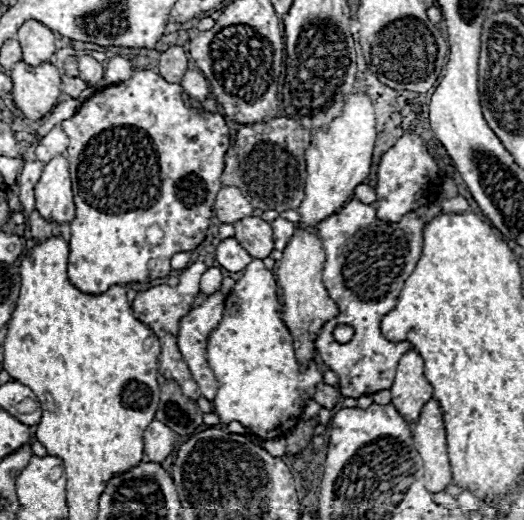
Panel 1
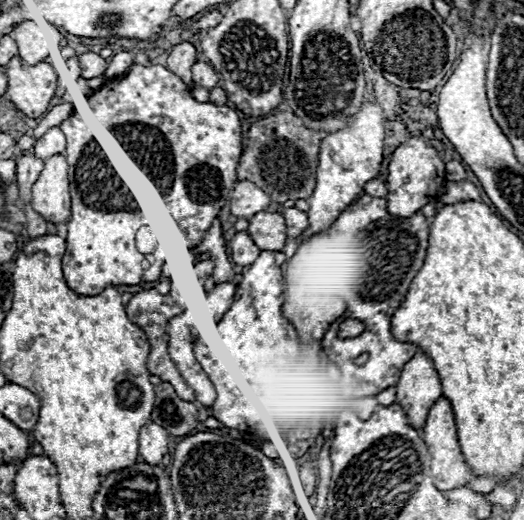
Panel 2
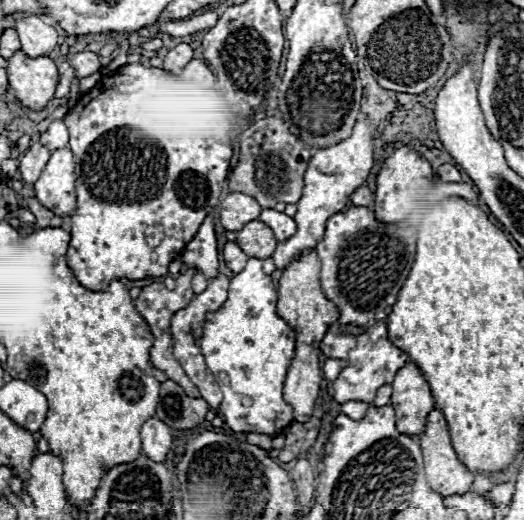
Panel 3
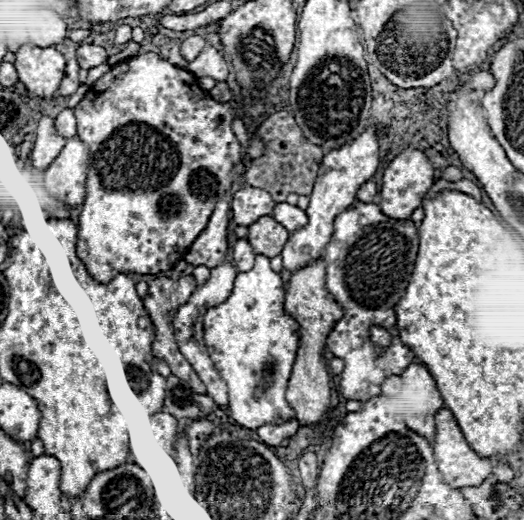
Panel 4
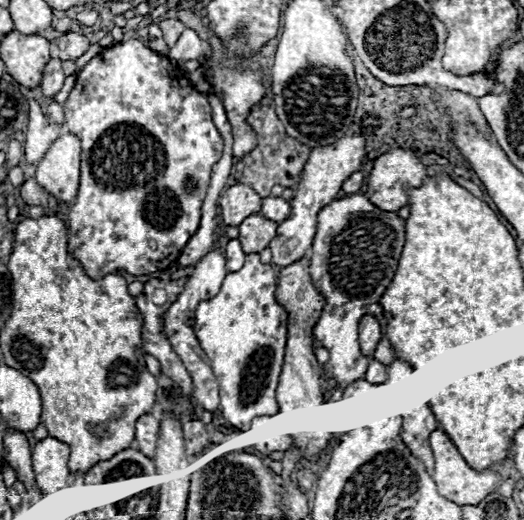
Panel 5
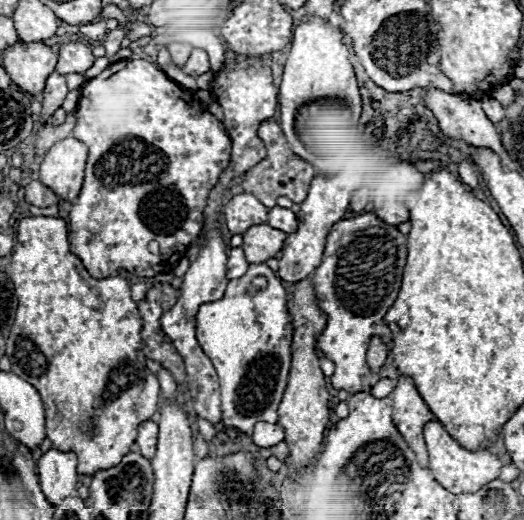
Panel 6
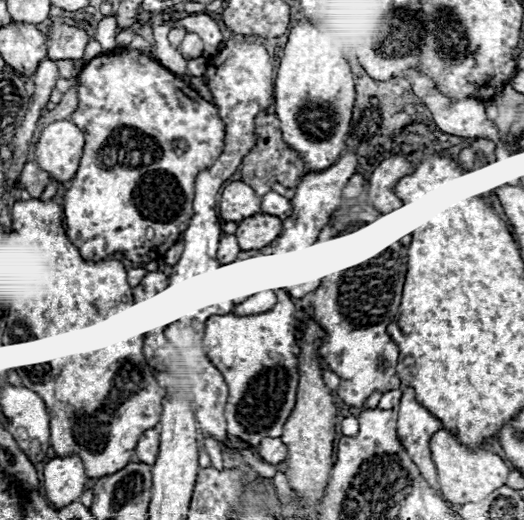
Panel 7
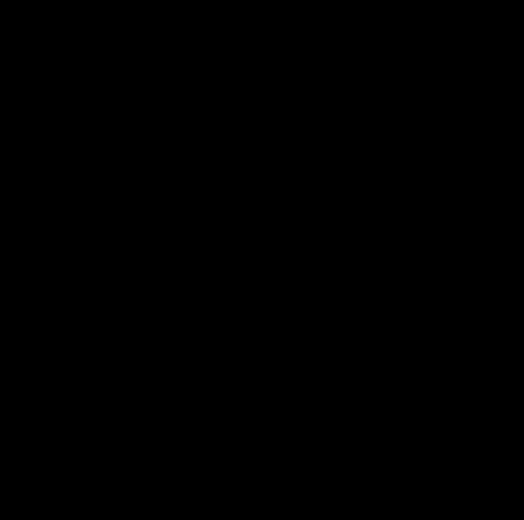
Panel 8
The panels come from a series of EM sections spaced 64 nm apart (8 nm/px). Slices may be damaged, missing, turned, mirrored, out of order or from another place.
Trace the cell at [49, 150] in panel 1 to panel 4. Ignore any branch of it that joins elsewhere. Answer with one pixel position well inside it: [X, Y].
[66, 125]

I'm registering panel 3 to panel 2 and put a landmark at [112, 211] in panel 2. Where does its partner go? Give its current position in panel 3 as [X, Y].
[119, 207]

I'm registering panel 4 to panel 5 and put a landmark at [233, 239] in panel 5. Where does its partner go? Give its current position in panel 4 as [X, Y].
[244, 241]

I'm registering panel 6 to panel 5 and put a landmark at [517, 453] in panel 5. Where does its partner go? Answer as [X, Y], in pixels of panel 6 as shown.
[512, 441]

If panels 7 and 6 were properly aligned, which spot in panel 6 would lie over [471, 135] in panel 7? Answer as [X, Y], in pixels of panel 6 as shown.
[475, 143]

